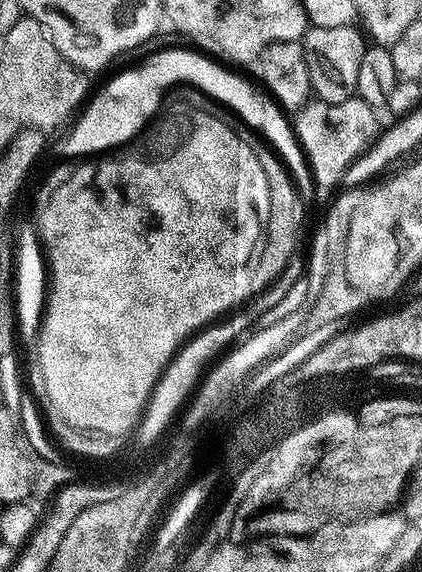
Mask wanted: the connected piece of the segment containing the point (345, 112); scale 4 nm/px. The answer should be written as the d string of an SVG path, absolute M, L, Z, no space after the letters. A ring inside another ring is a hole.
M318 98L308 99L294 113L293 127L303 154L307 158L313 184L319 188L331 188L342 181L343 172L374 142L381 132L376 109L358 98L345 102L325 102Z

